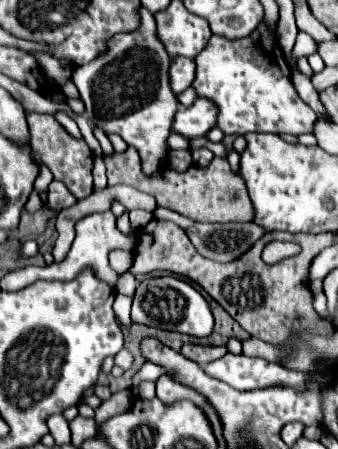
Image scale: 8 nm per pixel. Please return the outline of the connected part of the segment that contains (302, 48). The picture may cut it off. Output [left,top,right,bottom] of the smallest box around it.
[290,32,316,68]

